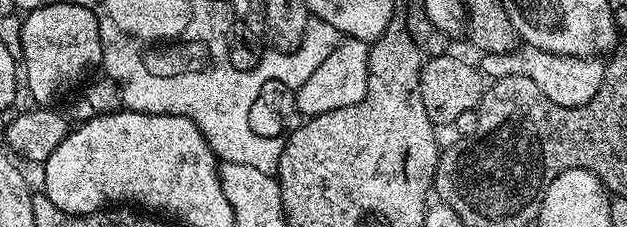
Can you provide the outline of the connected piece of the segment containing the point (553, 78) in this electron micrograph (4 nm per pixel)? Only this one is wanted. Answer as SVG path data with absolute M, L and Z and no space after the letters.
M518 47L511 53L486 53L480 58L479 68L486 78L526 77L543 91L555 103L563 107L579 107L591 99L599 91L603 83L606 62L591 57L568 57L563 53L548 53L532 47Z

